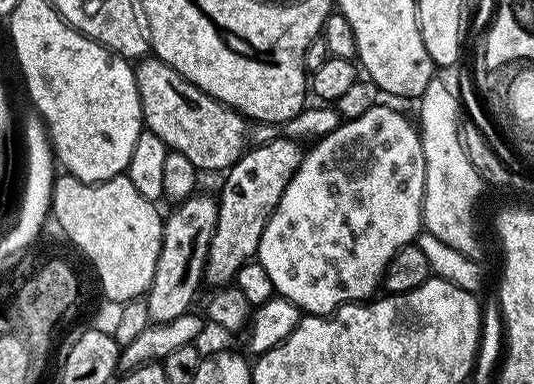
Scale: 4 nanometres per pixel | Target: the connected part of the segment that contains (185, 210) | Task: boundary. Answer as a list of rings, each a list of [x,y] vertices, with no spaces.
[[[195,193],[183,203],[177,204],[162,225],[162,248],[156,261],[156,273],[152,277],[150,290],[144,298],[148,305],[151,323],[176,321],[176,317],[187,314],[198,295],[198,286],[203,286],[206,274],[206,258],[212,245],[212,233],[216,225],[218,200],[213,194]]]

